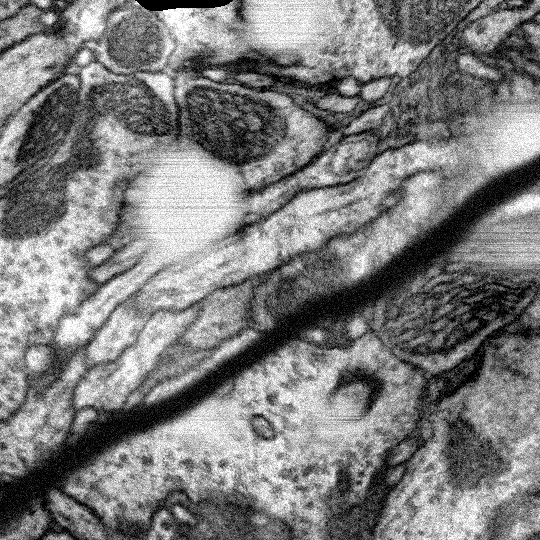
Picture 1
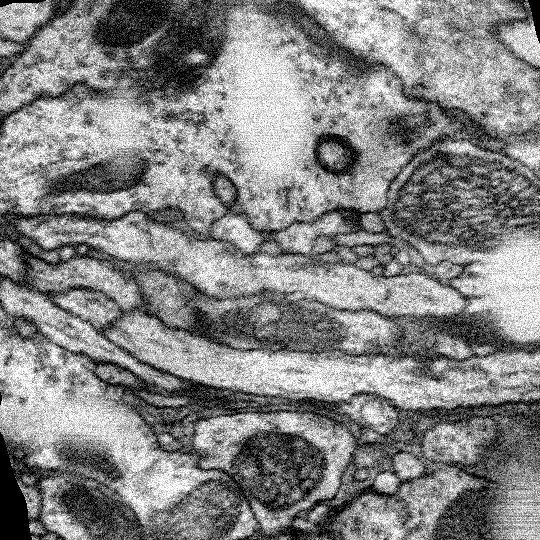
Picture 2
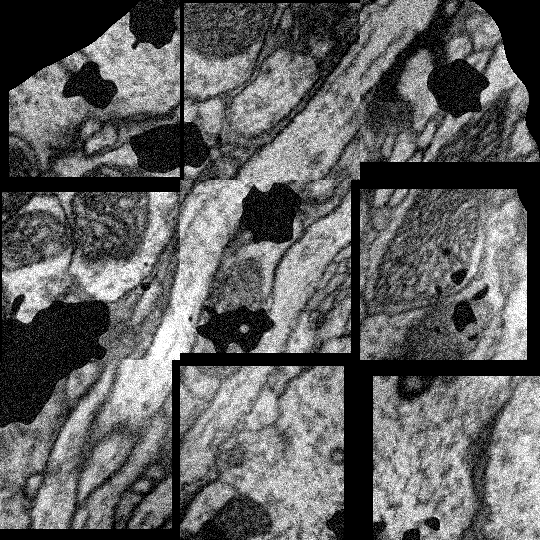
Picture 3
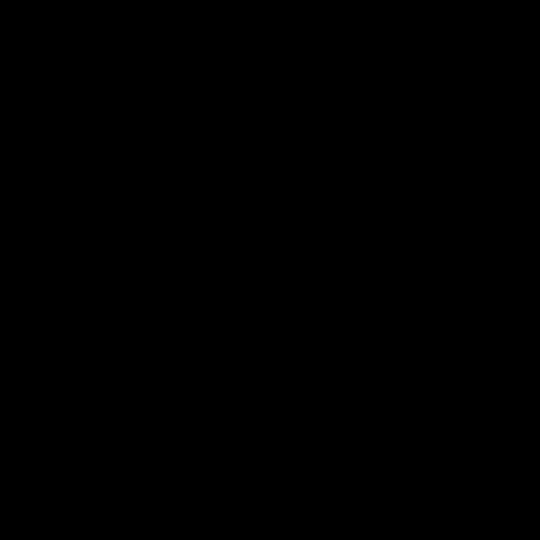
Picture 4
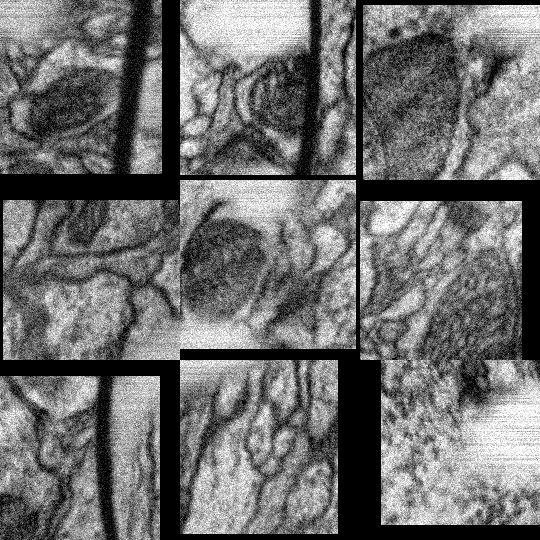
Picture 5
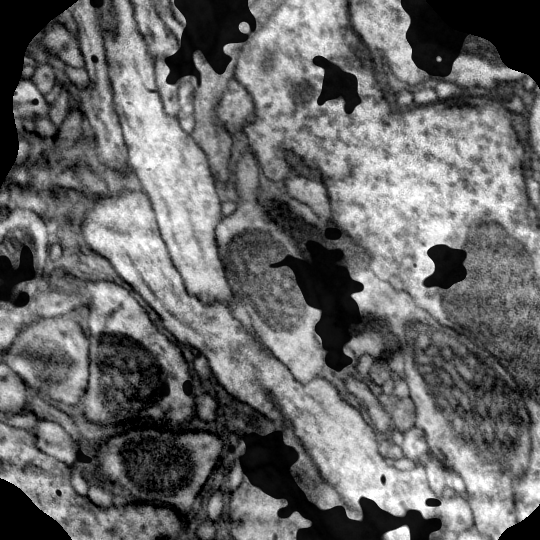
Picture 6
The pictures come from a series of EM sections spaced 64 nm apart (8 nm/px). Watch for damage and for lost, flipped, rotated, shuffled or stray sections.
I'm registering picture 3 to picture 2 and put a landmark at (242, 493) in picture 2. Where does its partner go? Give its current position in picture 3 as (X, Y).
(72, 224)

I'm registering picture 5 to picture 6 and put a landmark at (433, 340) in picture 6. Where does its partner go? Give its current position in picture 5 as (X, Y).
(489, 267)

